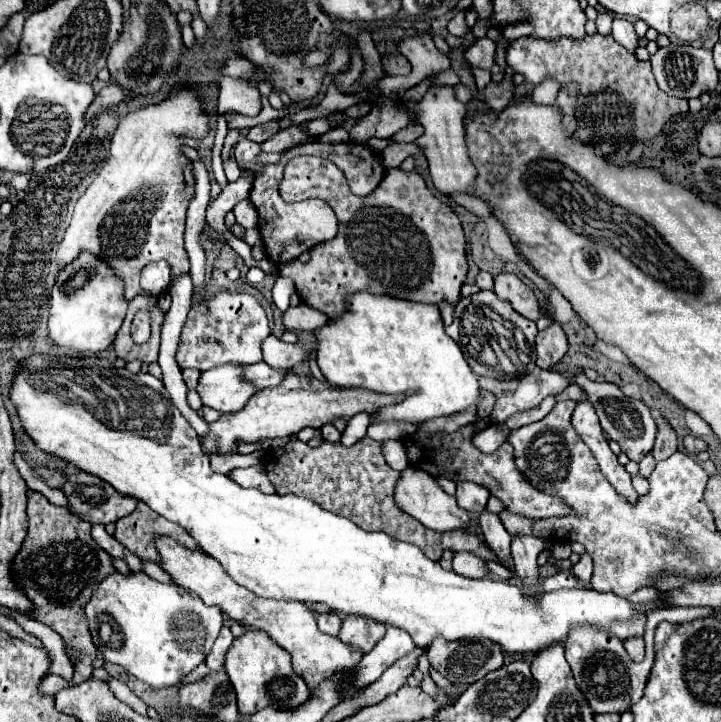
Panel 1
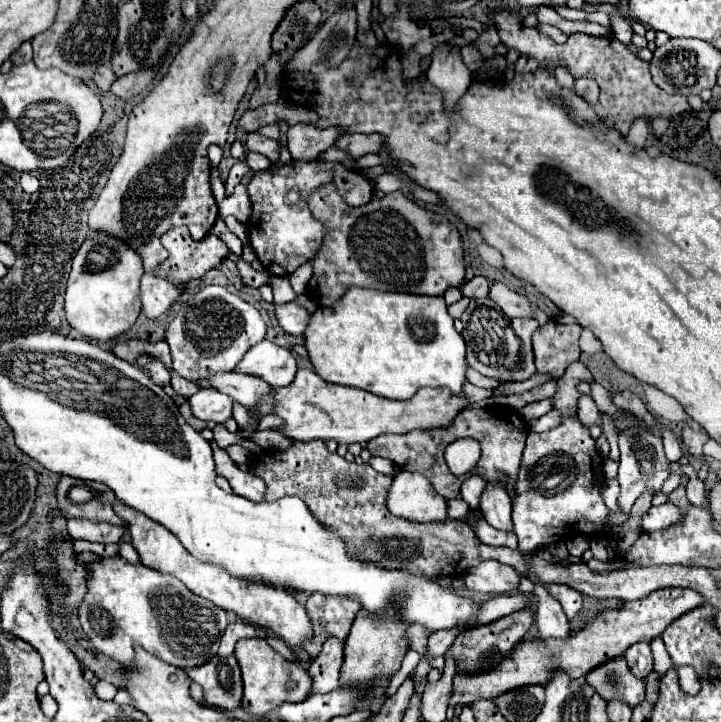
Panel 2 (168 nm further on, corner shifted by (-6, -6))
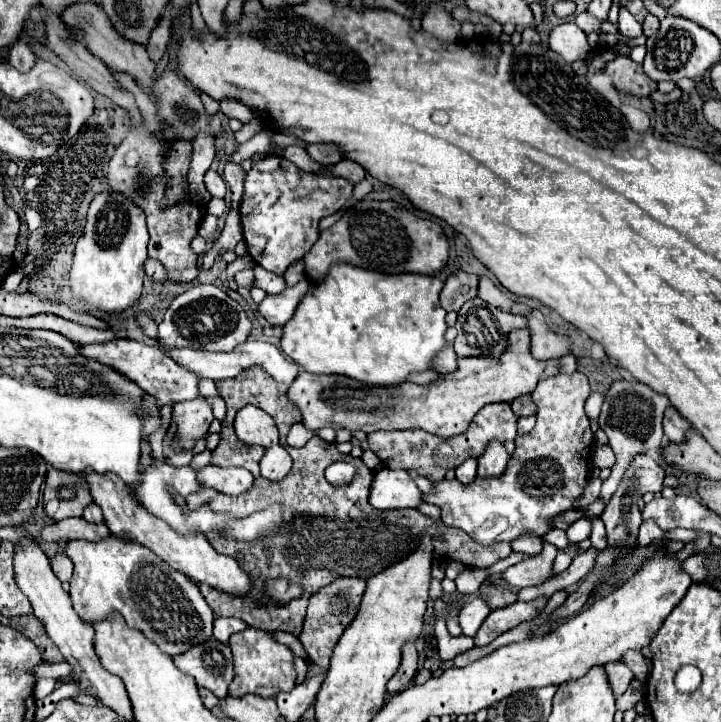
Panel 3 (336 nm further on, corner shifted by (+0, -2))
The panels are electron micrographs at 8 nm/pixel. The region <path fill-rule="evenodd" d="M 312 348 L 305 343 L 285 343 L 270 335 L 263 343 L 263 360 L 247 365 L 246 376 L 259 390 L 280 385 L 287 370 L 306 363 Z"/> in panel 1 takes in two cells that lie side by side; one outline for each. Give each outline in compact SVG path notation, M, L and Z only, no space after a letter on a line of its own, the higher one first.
M271 334L263 343L263 360L272 367L295 370L298 365L307 362L311 351L312 348L305 343L285 343Z
M262 360L258 363L247 365L246 376L250 382L255 382L259 386L259 390L262 390L280 385L284 377L287 377L287 370L272 367Z

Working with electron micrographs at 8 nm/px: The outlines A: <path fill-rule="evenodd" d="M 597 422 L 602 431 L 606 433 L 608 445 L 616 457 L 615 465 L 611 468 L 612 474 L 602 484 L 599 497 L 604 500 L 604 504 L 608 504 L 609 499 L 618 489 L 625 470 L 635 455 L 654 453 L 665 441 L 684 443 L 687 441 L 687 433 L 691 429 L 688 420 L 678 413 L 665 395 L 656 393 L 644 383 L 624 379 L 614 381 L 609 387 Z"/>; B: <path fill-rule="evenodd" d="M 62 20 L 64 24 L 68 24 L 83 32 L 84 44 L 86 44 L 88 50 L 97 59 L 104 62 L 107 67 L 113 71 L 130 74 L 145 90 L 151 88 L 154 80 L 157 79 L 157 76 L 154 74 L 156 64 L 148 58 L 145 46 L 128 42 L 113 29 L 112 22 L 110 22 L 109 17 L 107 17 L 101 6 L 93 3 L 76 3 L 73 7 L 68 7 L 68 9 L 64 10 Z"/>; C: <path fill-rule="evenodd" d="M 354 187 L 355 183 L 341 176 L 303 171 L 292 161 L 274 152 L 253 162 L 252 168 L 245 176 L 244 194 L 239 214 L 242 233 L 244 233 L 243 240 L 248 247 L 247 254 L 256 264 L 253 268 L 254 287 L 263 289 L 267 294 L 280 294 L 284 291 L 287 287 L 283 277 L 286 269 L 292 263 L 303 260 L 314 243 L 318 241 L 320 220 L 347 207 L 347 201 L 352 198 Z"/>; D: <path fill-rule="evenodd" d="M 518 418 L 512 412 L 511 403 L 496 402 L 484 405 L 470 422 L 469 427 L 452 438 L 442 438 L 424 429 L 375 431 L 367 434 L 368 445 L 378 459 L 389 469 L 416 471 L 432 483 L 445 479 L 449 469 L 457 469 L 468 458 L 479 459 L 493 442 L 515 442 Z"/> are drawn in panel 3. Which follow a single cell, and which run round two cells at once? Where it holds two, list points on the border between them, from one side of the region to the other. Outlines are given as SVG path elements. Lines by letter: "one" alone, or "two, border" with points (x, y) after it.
A: two, border (670, 403), (663, 412), (662, 417), (662, 429), (665, 440)
B: one
C: two, border (256, 265), (259, 264), (273, 273), (282, 275)
D: one

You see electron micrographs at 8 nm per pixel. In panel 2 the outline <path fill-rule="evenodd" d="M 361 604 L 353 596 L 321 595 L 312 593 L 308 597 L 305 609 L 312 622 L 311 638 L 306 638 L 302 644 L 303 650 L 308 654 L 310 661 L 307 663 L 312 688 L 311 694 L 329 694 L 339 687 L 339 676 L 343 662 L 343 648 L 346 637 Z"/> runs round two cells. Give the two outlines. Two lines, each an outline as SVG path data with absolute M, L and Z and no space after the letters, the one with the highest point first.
M312 593L308 597L305 609L312 622L312 635L305 639L302 647L310 661L318 657L328 638L346 640L360 608L359 599L353 596Z
M328 638L318 657L308 661L307 671L312 682L311 694L329 694L339 687L344 642L341 639Z

